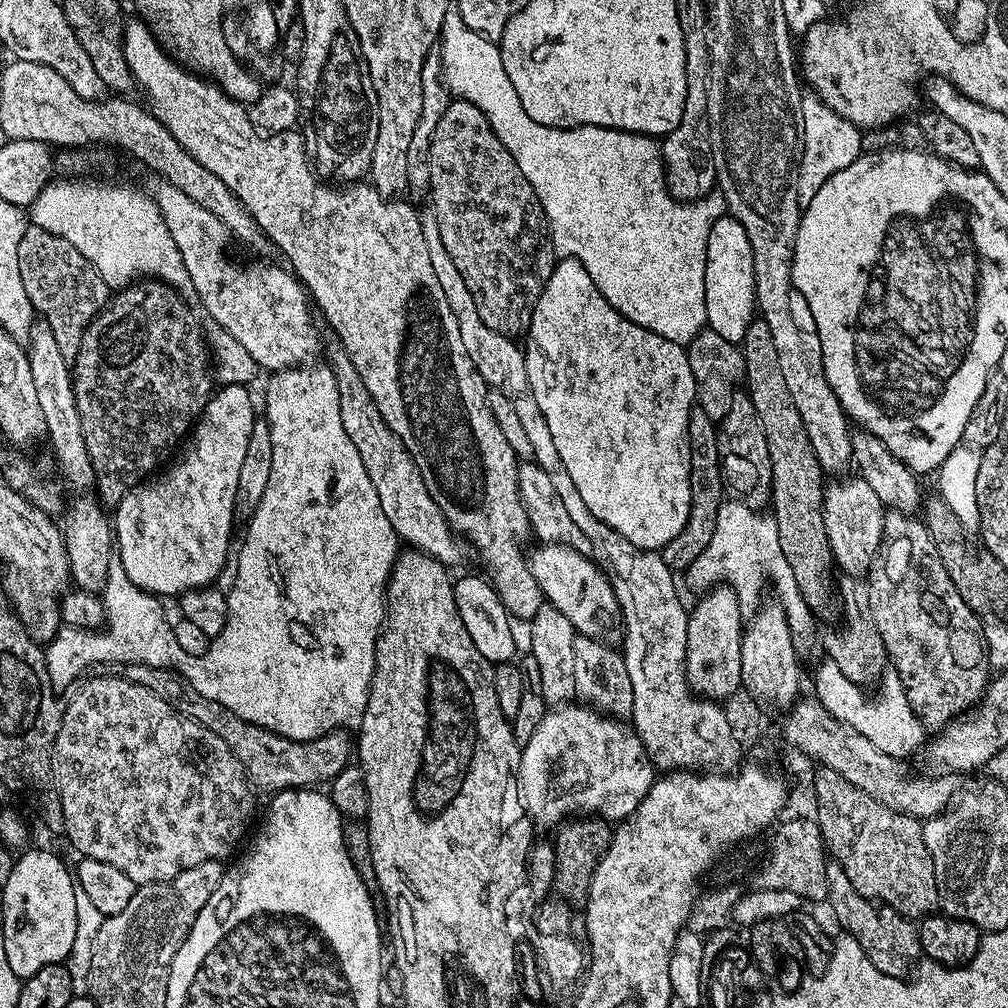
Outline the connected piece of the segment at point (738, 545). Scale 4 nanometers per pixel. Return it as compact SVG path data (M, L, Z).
M725 499L718 510L718 526L714 526L714 538L710 538L710 546L694 558L694 562L686 569L688 584L703 594L718 584L729 584L740 603L741 613L751 614L760 607L764 592L764 579L769 576L776 587L775 599L779 600L790 626L792 645L800 658L812 656L818 652L818 636L816 640L816 622L814 613L798 590L798 582L794 582L794 570L786 562L782 554L782 546L778 546L778 526L776 517L763 511L740 503L739 500Z

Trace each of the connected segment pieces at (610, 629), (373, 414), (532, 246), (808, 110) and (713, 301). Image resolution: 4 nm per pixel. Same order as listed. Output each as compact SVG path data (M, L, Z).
M543 544L536 546L528 556L528 565L532 568L534 578L540 587L540 595L551 607L562 610L566 618L570 618L570 626L574 626L577 634L582 636L592 636L596 640L605 642L611 641L612 635L617 635L621 627L620 607L616 601L616 595L612 589L612 583L608 577L598 567L597 561L584 556L578 550L574 550L569 545Z
M336 346L332 352L330 367L334 374L334 382L338 386L338 410L342 410L342 426L354 444L360 444L360 462L366 466L366 474L370 474L370 482L374 482L374 490L378 490L378 502L382 514L390 518L390 526L394 526L397 537L427 556L432 556L445 566L460 564L470 556L470 545L467 539L458 538L457 533L448 525L448 519L438 510L438 502L430 498L430 490L426 490L426 482L422 482L420 467L414 458L402 446L402 442L386 426L382 414L378 414L378 406L374 406L374 398L370 398L370 390L366 390L366 382L362 382L362 374L350 362L343 346Z
M453 99L446 114L442 114L430 138L431 211L435 213L442 243L458 268L466 287L478 306L479 317L498 334L511 338L527 333L534 306L550 278L557 262L556 249L552 246L550 229L544 218L544 208L534 194L526 174L518 170L518 162L502 146L490 122L468 100Z
M819 99L804 100L804 149L800 155L800 173L798 174L798 198L801 205L810 202L822 182L830 178L838 170L846 170L850 162L854 162L862 153L860 151L861 129L842 118L842 114L834 114Z
M731 214L719 216L714 226L710 226L710 242L706 242L707 327L726 338L726 342L740 346L756 311L754 254L750 238L746 236L746 226Z

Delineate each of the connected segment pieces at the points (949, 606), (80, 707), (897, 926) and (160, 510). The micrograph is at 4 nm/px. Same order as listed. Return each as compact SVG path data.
M885 511L884 543L866 583L874 626L878 626L878 634L882 634L891 671L899 678L914 714L924 723L925 729L947 728L951 721L980 703L980 697L990 683L990 665L980 624L976 621L979 620L977 613L966 606L962 594L954 590L954 582L950 582L950 574L946 574L946 566L942 566L942 558L938 558L938 550L923 519L907 512Z
M122 674L96 676L82 684L75 689L76 697L64 708L64 716L60 719L60 729L56 735L56 747L52 751L53 776L64 815L63 835L68 836L69 842L81 852L81 857L118 866L118 870L122 870L122 874L126 874L126 878L130 878L137 886L170 882L175 876L182 874L182 870L190 870L190 866L199 866L202 862L211 860L223 861L224 856L230 855L239 846L240 839L248 828L254 795L248 776L230 746L226 746L226 742L222 742L218 734L214 734L197 720L191 720L176 708L171 708L165 700L158 698L158 694L154 694L146 686L130 682Z
M835 862L828 864L826 870L828 879L827 907L832 907L832 912L836 915L836 920L841 924L843 931L862 946L866 958L878 970L882 970L891 976L897 975L896 968L904 968L915 965L921 959L920 934L917 925L909 920L907 916L898 914L893 908L885 908L875 900L868 900L854 886L850 886L850 878Z
M243 384L217 387L194 425L187 441L188 449L184 453L181 451L166 468L129 489L115 505L114 544L118 549L118 560L124 564L129 579L141 590L159 598L176 598L191 588L209 587L219 578L224 563L227 560L229 563L232 520L237 519L238 470L250 442L250 430L254 430L254 422L258 418L257 405L256 408L252 405L252 396L248 391Z

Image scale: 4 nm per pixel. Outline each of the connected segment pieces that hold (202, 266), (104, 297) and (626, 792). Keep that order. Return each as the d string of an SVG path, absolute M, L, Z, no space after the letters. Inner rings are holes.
M159 174L148 176L146 191L158 206L170 230L170 238L186 262L190 274L191 289L200 295L206 311L212 315L217 327L223 328L237 340L254 358L261 369L269 368L275 374L285 370L304 366L320 348L320 332L312 321L313 305L303 284L287 267L279 268L276 264L235 264L228 257L228 227L210 210L202 210L194 198L182 194Z
M35 226L26 228L18 244L18 270L30 302L39 319L50 326L58 346L65 350L79 348L91 320L110 300L110 289L98 270L66 238Z
M569 702L548 710L531 735L530 742L521 747L518 775L520 799L530 820L532 816L534 823L552 830L577 814L595 814L609 822L625 820L638 810L642 798L646 798L652 789L658 772L640 737L627 723L609 718L583 703Z

